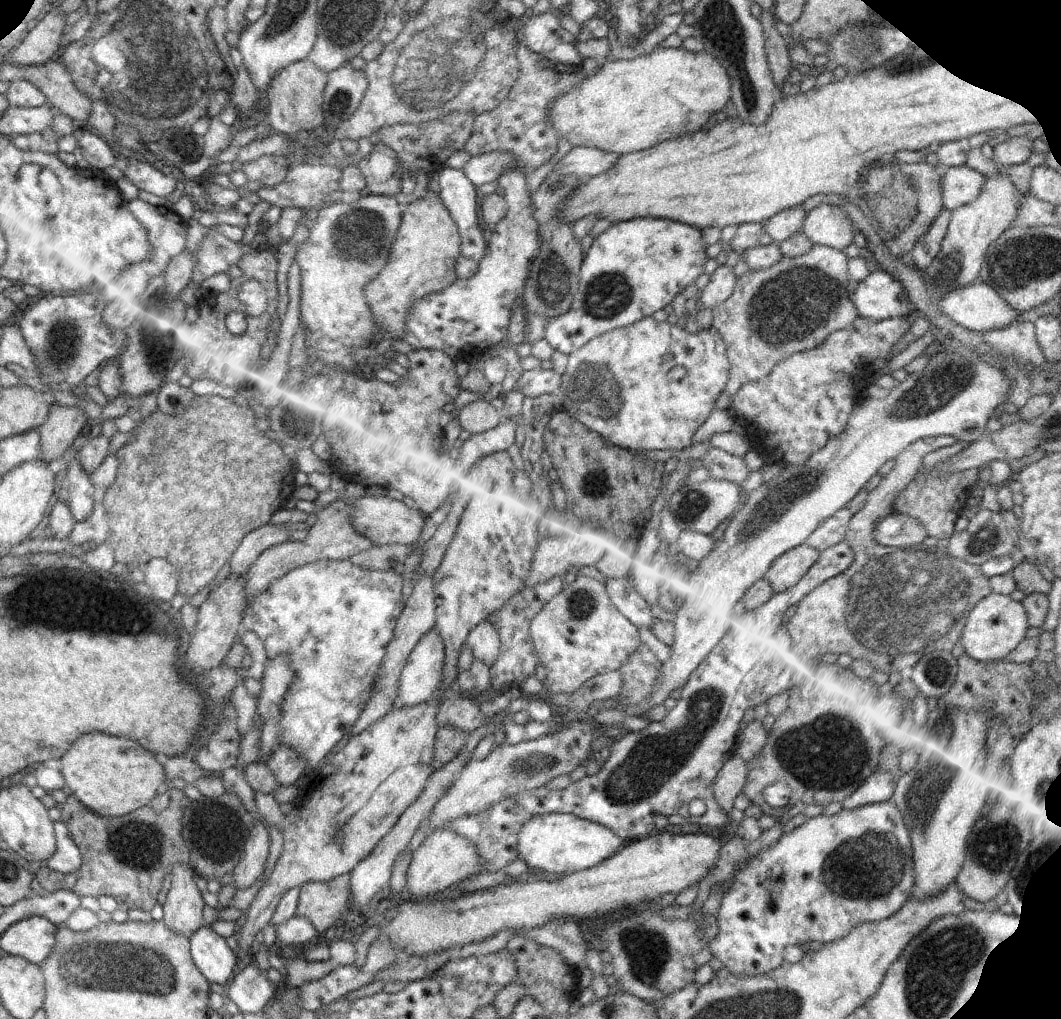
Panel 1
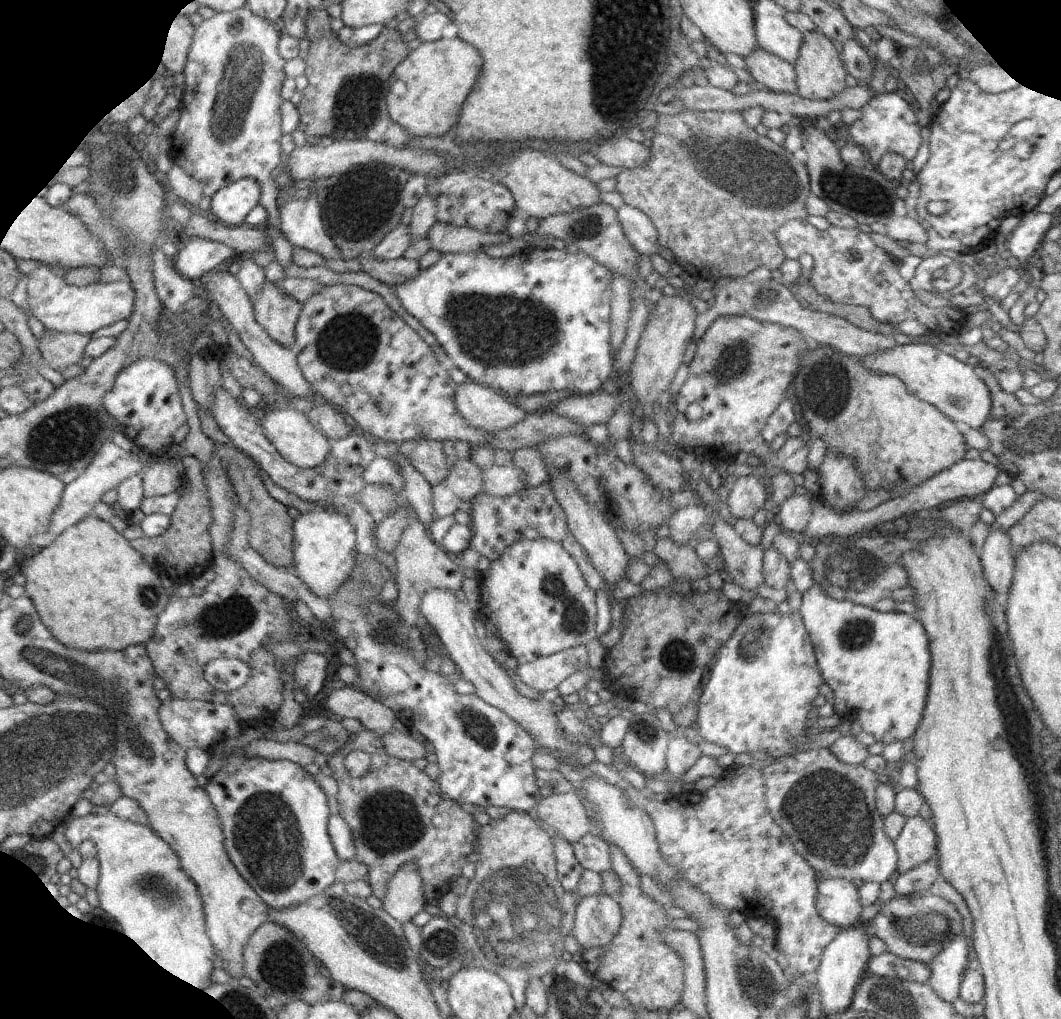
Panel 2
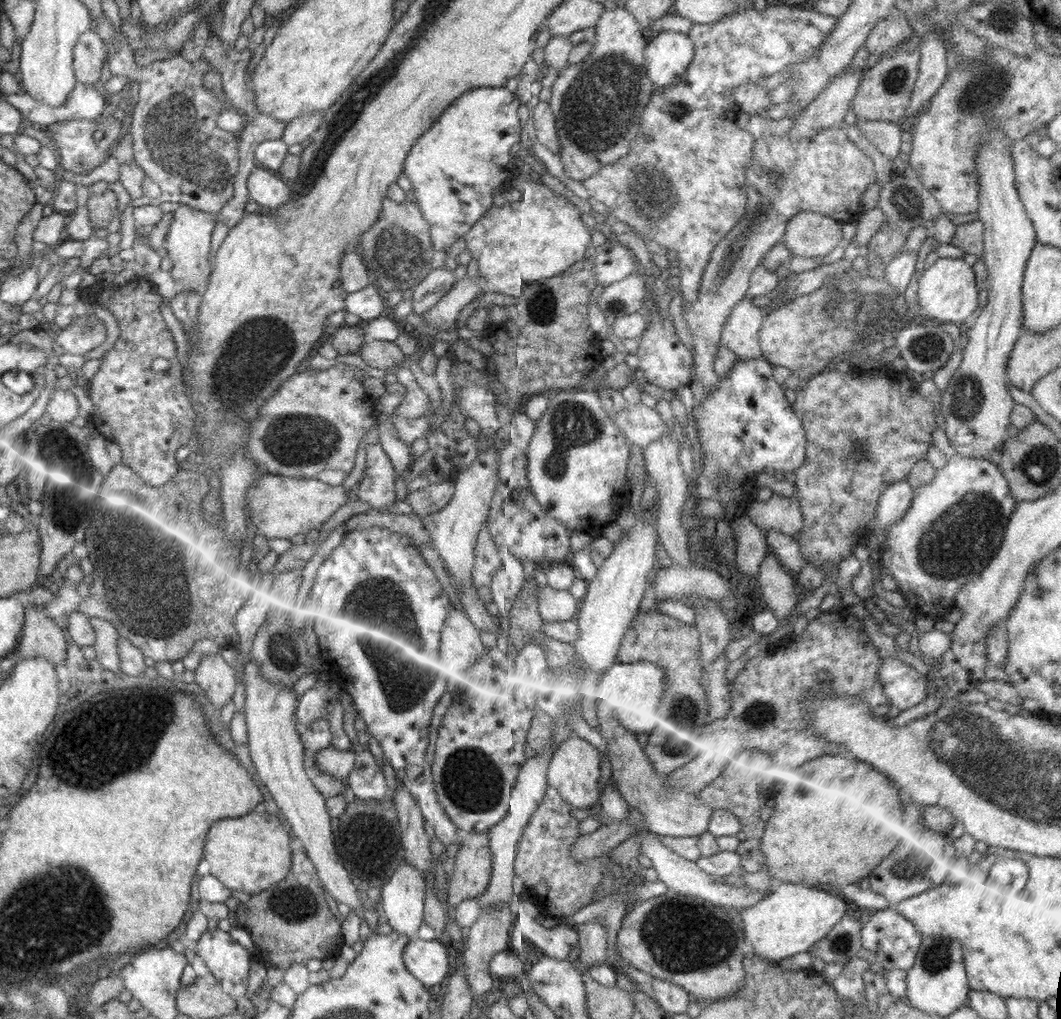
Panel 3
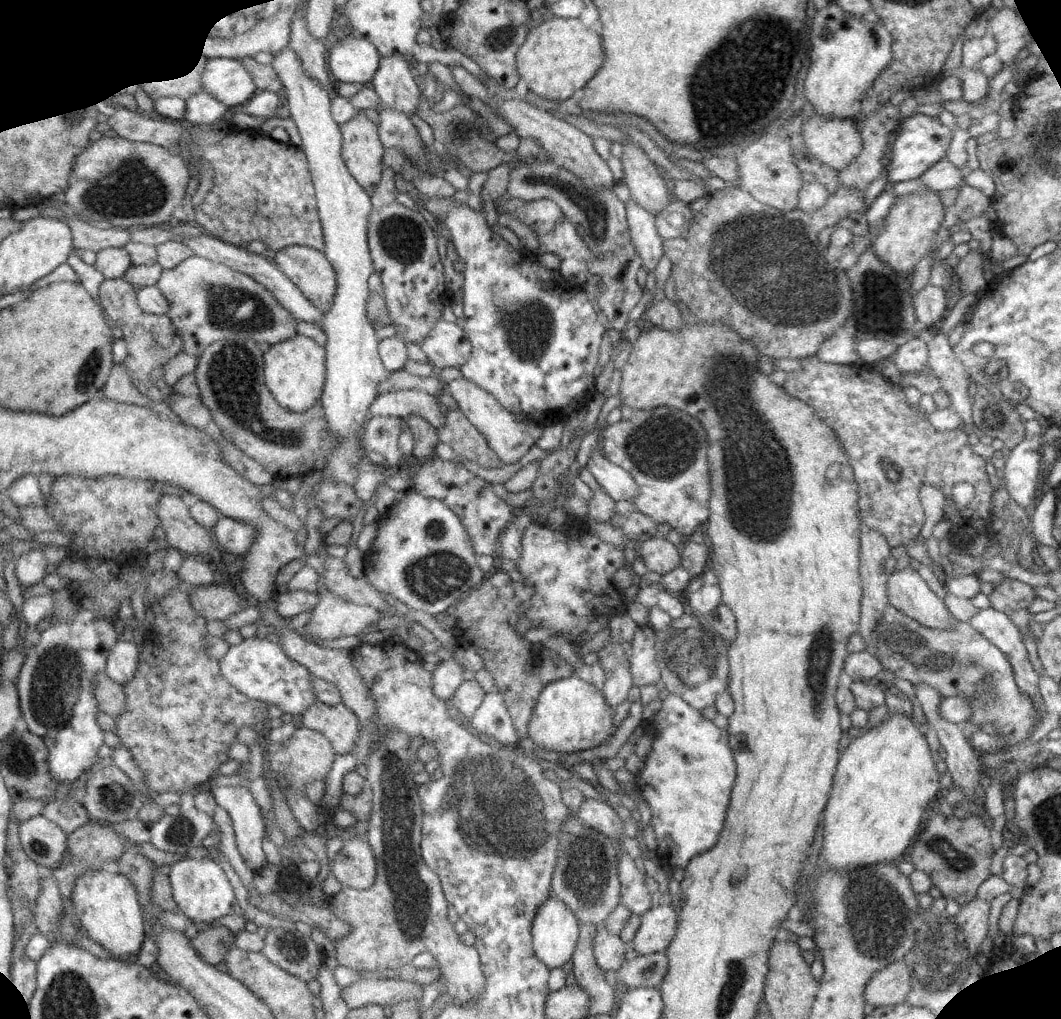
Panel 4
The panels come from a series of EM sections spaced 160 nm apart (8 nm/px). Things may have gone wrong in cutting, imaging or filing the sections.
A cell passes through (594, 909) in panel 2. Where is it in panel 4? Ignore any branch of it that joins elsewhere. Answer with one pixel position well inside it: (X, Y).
(354, 866)

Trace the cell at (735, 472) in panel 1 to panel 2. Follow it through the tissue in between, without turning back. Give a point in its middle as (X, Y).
(683, 753)

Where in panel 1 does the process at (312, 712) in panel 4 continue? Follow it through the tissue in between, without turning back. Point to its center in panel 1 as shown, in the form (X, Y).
(788, 570)

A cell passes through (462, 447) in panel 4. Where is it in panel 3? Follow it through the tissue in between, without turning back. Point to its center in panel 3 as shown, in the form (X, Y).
(487, 558)

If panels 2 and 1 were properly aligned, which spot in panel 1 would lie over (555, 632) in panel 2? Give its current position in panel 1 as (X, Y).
(612, 622)

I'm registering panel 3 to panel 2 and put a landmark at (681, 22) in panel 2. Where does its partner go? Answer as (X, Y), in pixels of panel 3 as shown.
(70, 697)

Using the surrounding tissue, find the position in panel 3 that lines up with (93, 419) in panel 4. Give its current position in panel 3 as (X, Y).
(826, 735)

